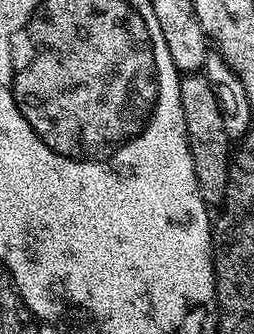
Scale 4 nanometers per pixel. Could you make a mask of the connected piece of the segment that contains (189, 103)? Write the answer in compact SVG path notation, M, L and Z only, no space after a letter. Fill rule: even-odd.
M202 74L180 75L179 89L181 90L181 110L185 114L187 141L189 150L193 154L193 170L197 174L197 186L201 190L201 198L208 206L222 205L223 199L227 197L233 141L229 138L229 134L225 134L225 125L221 122L221 106L217 106L217 97L214 96L206 76Z

